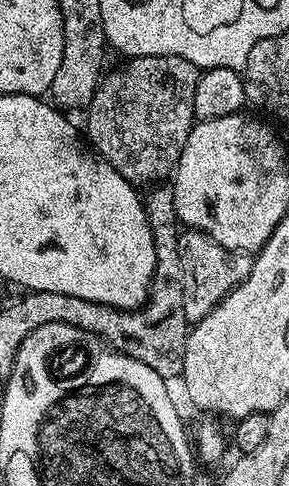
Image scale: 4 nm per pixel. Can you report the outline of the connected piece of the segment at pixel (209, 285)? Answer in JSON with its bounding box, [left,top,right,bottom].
[178,229,254,321]

